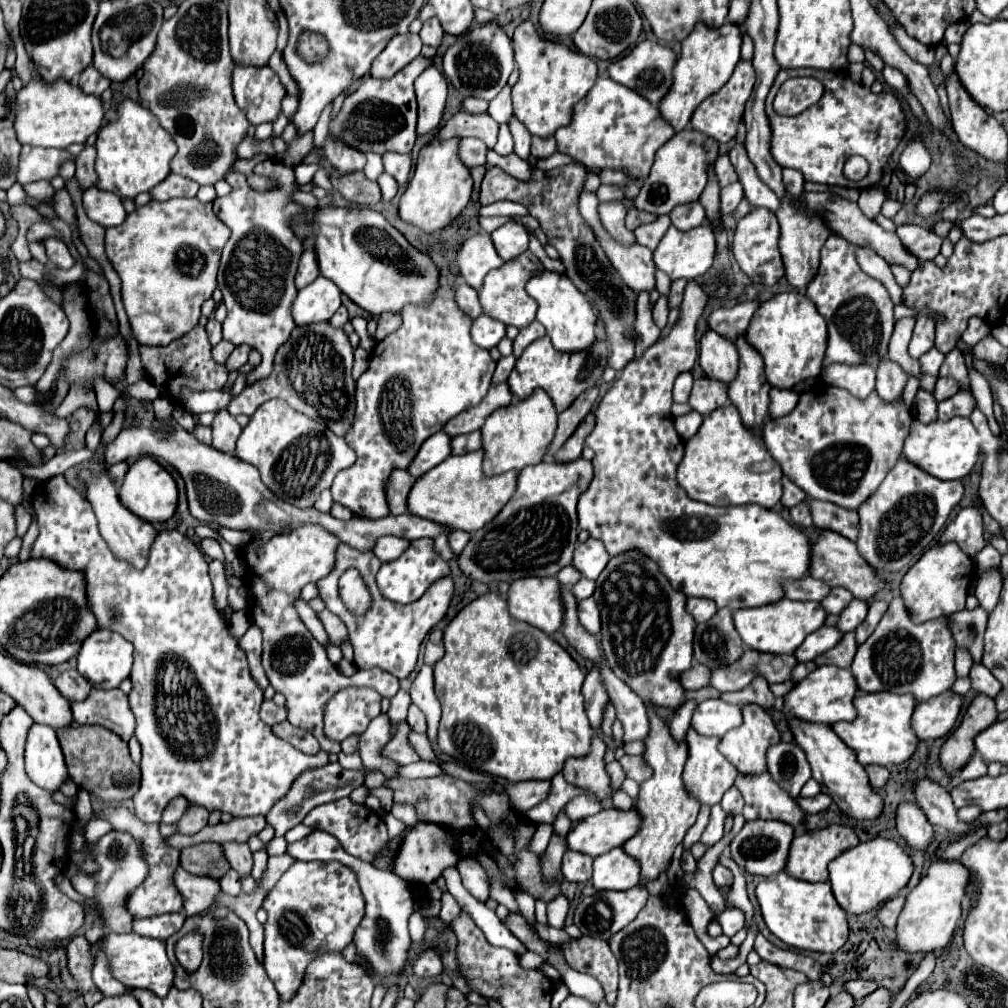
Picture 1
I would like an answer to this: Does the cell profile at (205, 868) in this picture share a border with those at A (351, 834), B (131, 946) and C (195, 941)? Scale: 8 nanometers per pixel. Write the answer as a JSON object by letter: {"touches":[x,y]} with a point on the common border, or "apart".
{"A":"apart","B":"apart","C":"apart"}

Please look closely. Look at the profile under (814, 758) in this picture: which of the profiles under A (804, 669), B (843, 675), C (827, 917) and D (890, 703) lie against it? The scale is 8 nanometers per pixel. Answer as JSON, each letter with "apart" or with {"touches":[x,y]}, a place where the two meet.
{"A":"apart","B":{"touches":[809,721]},"C":"apart","D":{"touches":[847,746]}}

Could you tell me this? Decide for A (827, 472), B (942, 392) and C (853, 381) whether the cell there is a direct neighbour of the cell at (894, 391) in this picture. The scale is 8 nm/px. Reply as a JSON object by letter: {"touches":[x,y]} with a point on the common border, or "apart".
{"A":{"touches":[884,399]},"B":"apart","C":{"touches":[875,378]}}

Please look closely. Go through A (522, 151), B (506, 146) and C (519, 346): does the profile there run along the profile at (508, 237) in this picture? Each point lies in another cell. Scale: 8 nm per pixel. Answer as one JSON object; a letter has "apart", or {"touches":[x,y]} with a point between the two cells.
{"A":"apart","B":"apart","C":"apart"}

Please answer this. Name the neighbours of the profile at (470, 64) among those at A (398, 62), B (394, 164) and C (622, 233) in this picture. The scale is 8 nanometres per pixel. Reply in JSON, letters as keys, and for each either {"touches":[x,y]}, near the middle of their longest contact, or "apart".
{"A":"apart","B":"apart","C":"apart"}

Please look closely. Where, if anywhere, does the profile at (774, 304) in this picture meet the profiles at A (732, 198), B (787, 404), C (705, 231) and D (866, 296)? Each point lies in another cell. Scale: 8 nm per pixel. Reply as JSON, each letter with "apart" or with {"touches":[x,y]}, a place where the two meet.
{"A":"apart","B":{"touches":[781,388]},"C":"apart","D":{"touches":[825,321]}}

